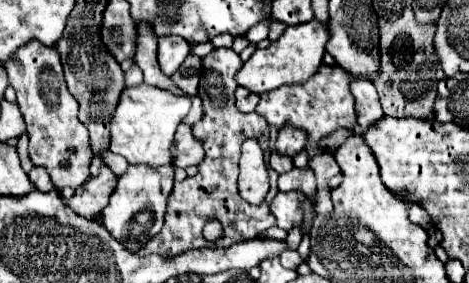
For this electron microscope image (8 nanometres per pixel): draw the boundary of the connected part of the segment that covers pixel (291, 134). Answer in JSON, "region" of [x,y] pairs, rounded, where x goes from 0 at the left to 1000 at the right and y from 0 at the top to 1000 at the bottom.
{"region":[[[599,456],[586,527],[599,548],[612,555],[629,555],[633,541],[642,541],[650,519],[650,470],[642,470],[638,456]]]}

